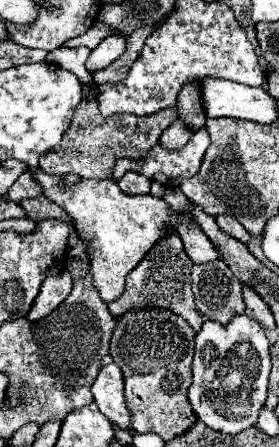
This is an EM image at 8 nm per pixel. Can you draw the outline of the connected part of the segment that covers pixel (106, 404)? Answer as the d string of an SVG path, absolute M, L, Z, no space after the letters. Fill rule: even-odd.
M115 362L101 368L93 384L93 398L99 410L111 422L117 422L123 430L129 430L129 424L127 424L129 410L125 406L125 396L123 396L123 374Z

